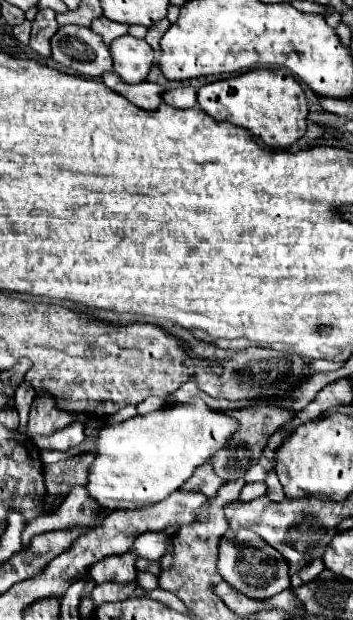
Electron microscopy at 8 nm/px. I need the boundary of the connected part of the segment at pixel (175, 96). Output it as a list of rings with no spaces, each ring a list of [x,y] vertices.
[[[192,86],[179,87],[163,95],[165,103],[173,107],[194,107],[197,105],[197,90]]]

